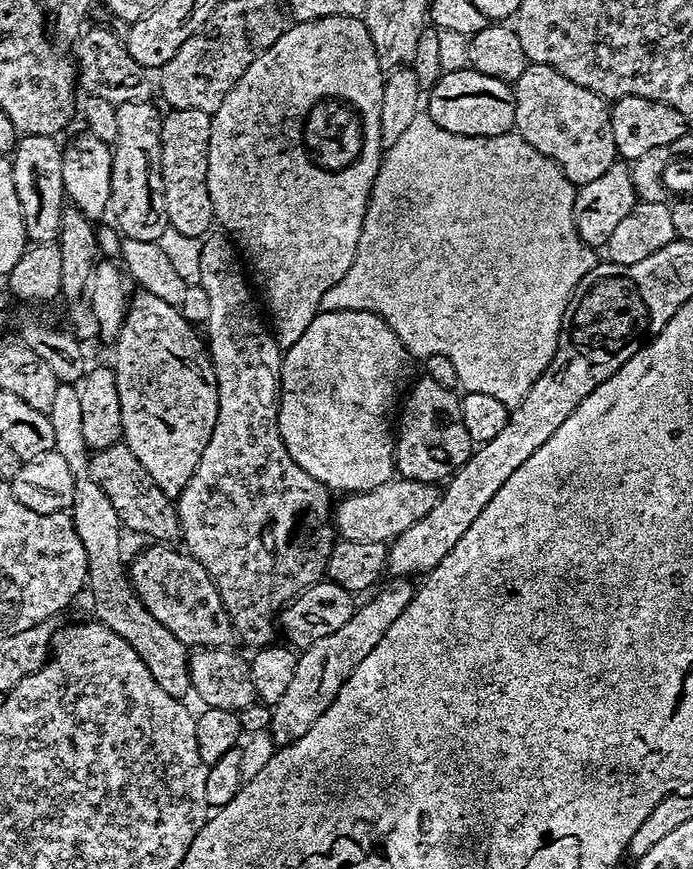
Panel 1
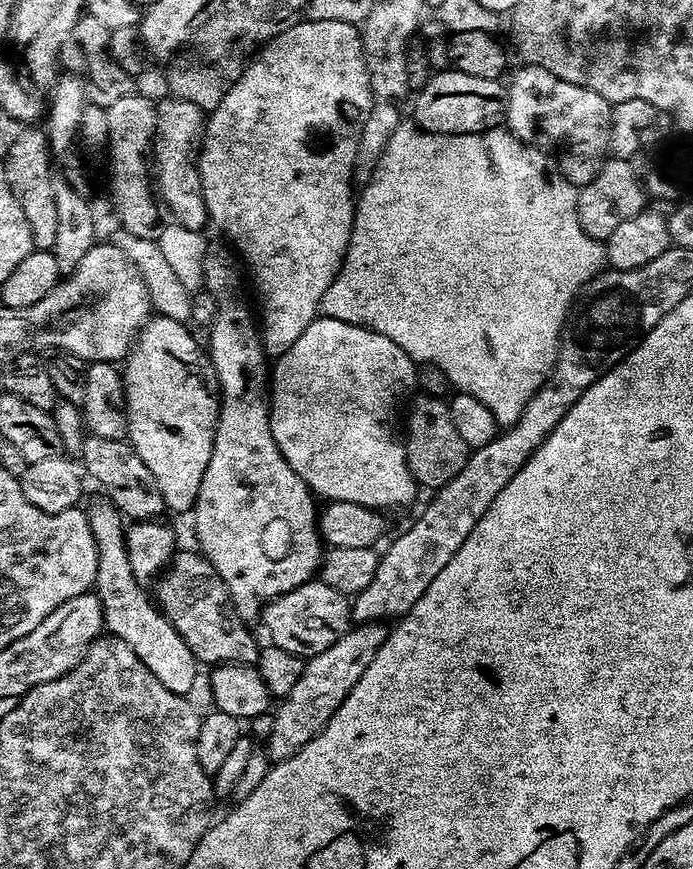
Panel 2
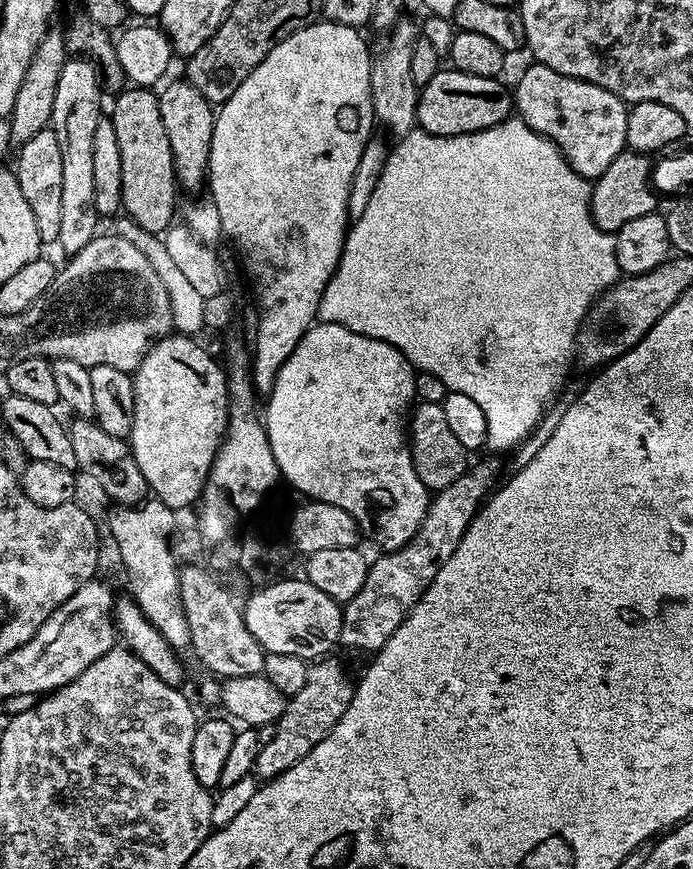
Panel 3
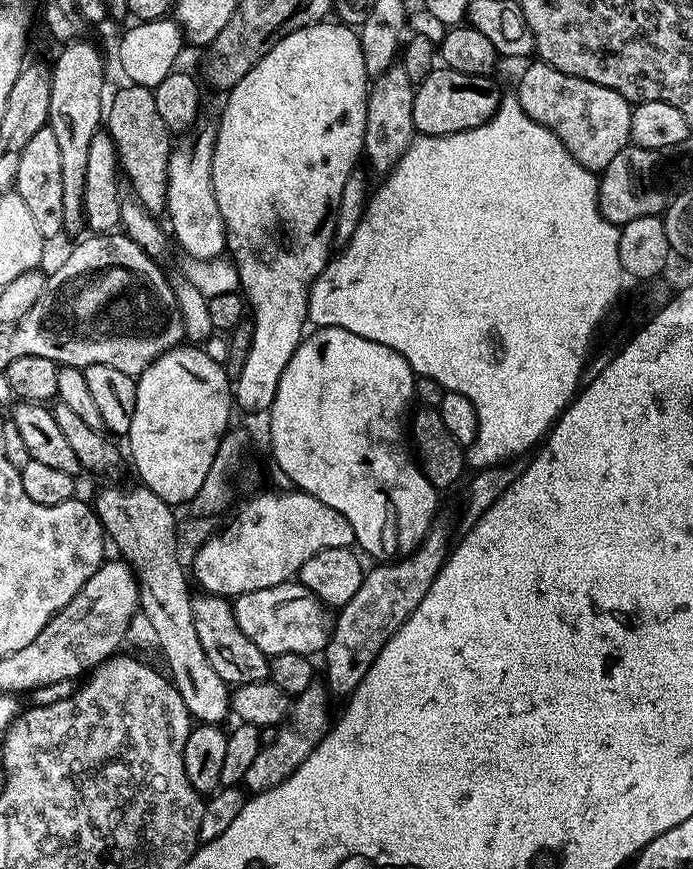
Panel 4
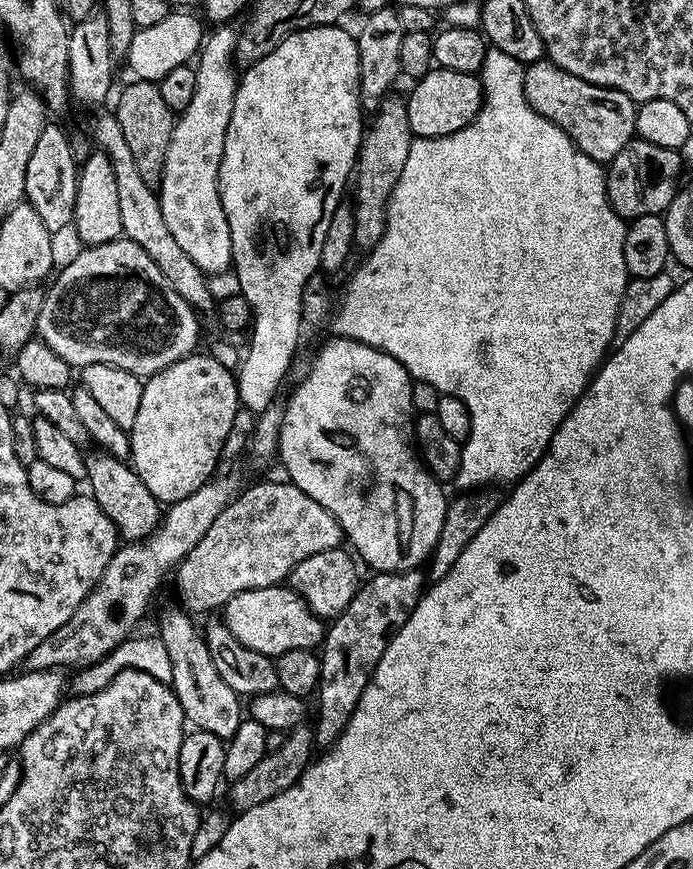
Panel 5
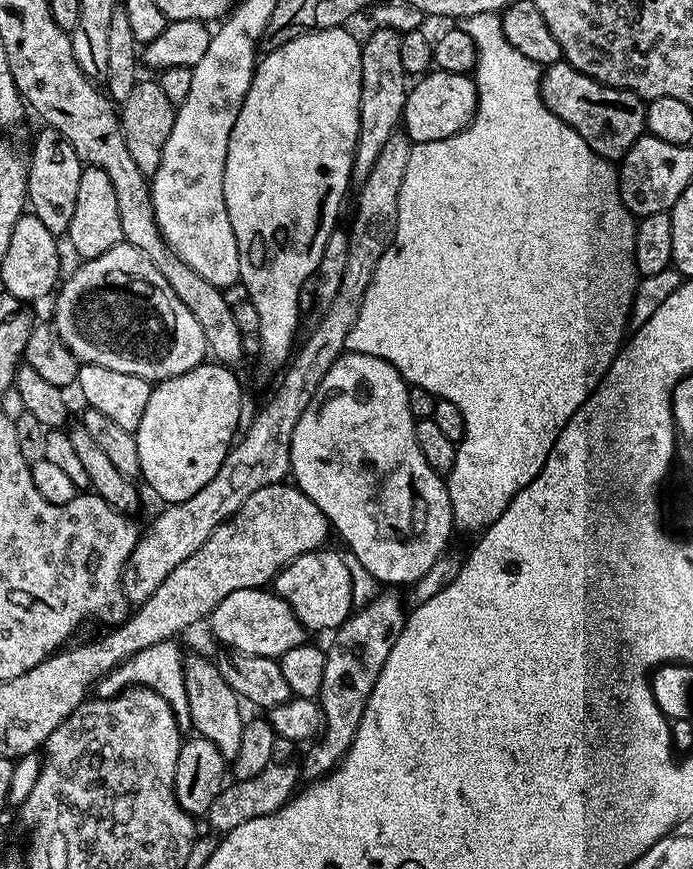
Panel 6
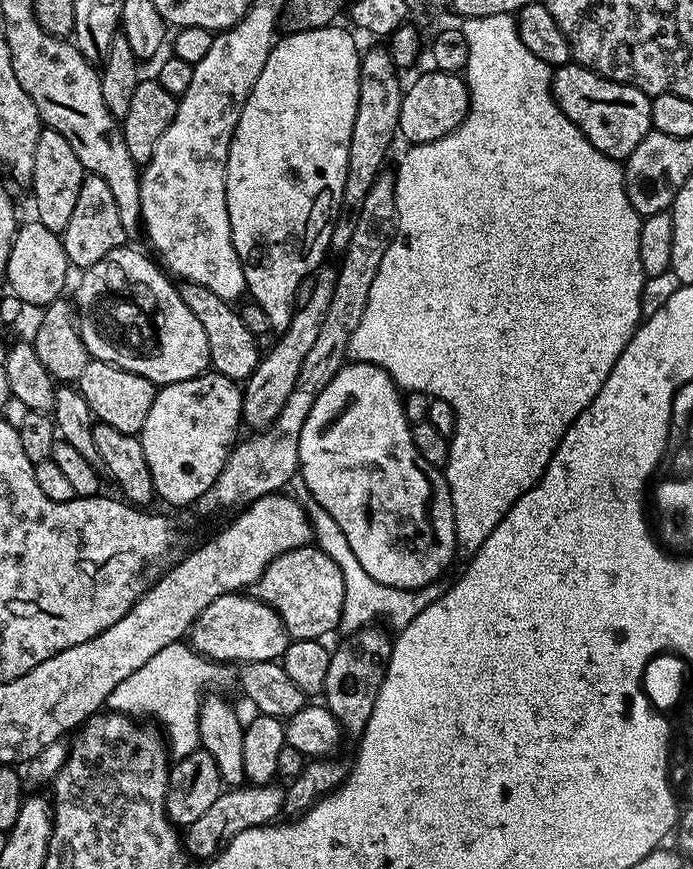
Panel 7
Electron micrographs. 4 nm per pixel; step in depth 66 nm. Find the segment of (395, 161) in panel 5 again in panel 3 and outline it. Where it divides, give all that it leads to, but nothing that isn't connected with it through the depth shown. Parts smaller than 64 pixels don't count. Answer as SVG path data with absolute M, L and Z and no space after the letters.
M402 18L395 28L387 33L384 49L372 61L370 74L370 94L372 95L372 115L375 123L380 124L396 138L405 136L417 127L416 107L420 101L418 85L414 82L414 74L410 74L410 61L414 58L414 50L418 39L417 25L412 25L408 18Z

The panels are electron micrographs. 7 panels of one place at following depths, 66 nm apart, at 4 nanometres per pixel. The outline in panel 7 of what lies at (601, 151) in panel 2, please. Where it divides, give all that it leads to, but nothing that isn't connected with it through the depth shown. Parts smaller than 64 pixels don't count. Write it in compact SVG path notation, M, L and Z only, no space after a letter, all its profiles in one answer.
M569 62L559 65L552 74L552 97L556 105L586 134L586 138L602 154L621 162L646 138L652 127L652 97L633 84L619 84L599 76L581 64Z

